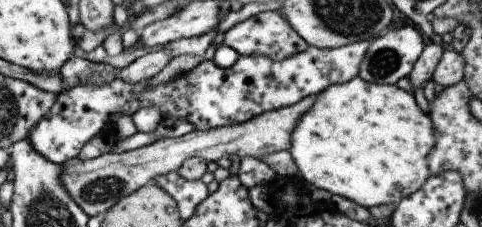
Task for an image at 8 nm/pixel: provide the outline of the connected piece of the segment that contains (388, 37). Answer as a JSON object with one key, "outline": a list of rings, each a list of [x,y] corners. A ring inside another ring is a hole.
{"outline":[[[404,23],[404,25],[390,28],[372,40],[365,59],[362,61],[358,76],[367,83],[395,85],[400,79],[410,76],[415,62],[425,47],[420,33],[414,29],[413,25]]]}

